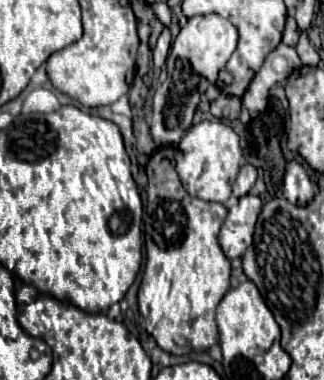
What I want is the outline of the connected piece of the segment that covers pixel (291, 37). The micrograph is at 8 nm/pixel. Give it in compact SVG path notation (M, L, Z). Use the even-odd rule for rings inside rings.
M288 17L286 29L284 29L284 37L282 37L282 43L288 45L288 47L296 47L296 45L298 45L298 35L300 35L300 31L298 31L296 21L294 21L292 17Z

